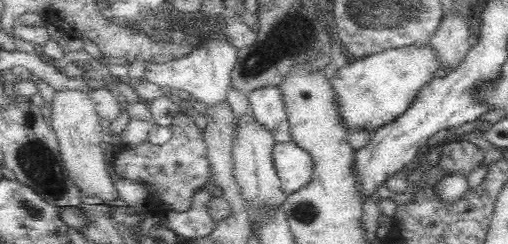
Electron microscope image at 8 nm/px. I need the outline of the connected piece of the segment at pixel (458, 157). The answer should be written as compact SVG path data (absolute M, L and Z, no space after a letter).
M467 140L447 141L443 142L438 166L441 167L445 175L452 172L465 172L465 174L469 174L482 164L483 161L483 150L477 144Z

